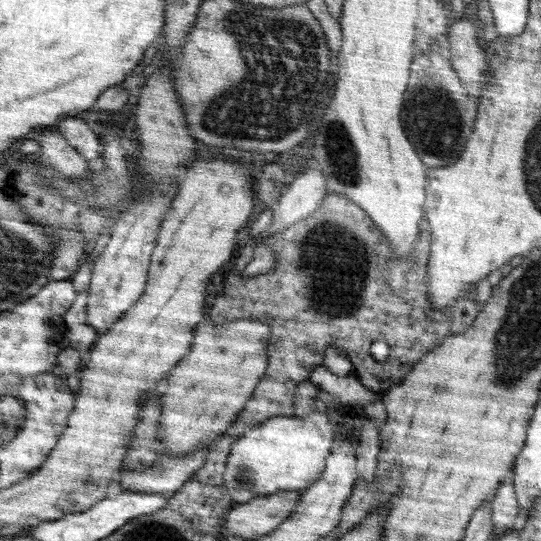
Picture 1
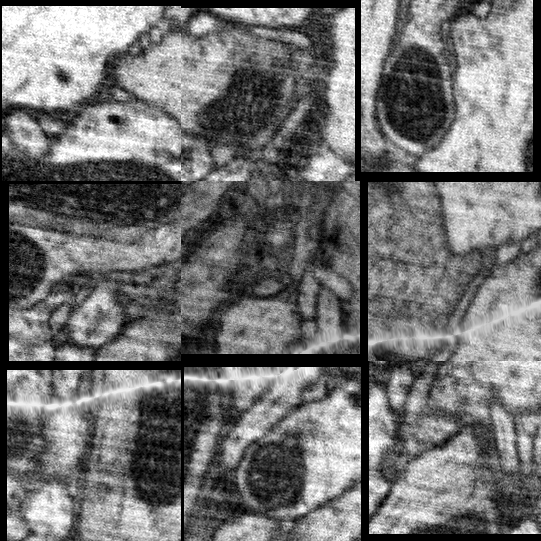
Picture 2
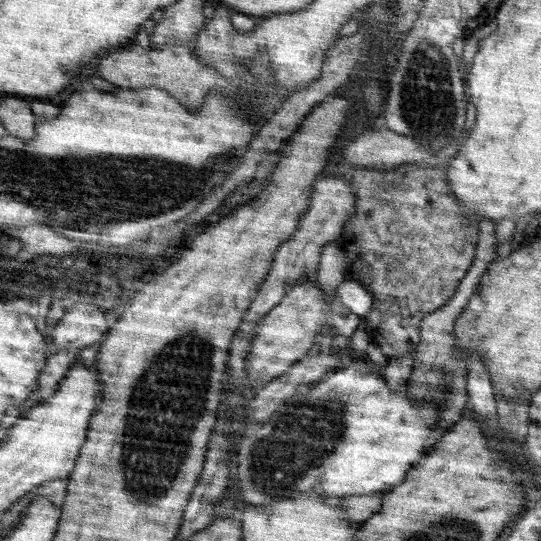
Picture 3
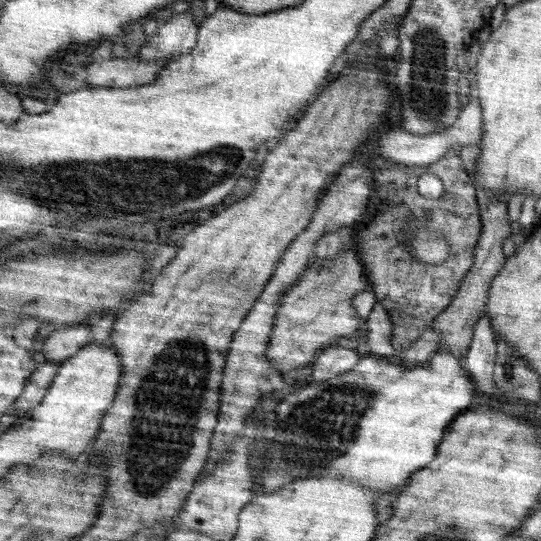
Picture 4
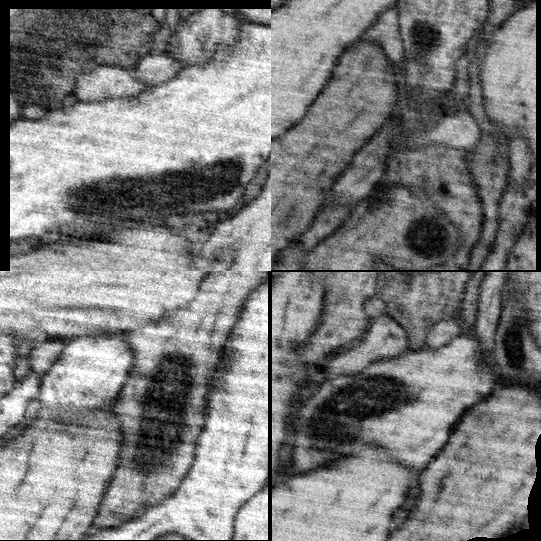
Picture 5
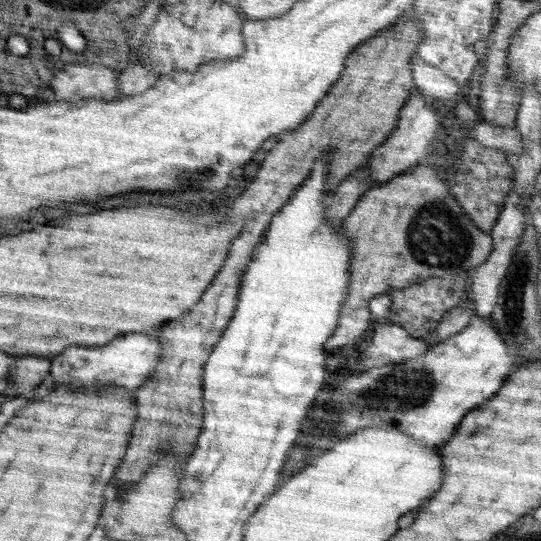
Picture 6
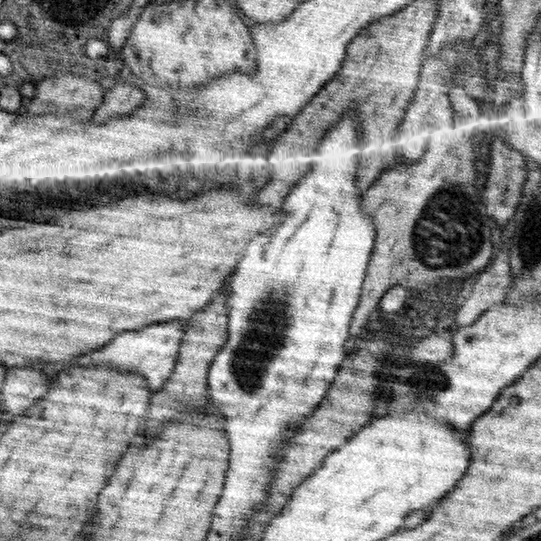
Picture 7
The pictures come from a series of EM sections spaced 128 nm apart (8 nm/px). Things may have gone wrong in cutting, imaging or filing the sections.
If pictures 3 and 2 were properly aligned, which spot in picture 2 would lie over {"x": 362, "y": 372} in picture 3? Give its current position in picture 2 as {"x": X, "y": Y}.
{"x": 376, "y": 363}

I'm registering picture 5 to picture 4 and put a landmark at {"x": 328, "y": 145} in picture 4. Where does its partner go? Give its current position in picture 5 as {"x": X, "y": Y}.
{"x": 322, "y": 144}

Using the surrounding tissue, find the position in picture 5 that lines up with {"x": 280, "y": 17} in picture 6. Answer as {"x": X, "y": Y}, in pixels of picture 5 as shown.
{"x": 274, "y": 16}

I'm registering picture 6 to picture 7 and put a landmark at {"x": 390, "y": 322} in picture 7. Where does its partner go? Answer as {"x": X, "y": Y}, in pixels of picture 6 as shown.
{"x": 384, "y": 322}

